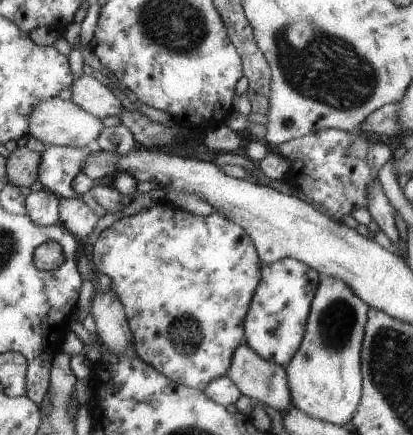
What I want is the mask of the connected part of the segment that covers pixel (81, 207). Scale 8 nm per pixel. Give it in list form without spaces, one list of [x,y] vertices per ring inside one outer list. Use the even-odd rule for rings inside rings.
[[[59,197],[58,212],[57,222],[71,232],[80,244],[89,238],[93,226],[100,218],[82,199],[75,197]]]

